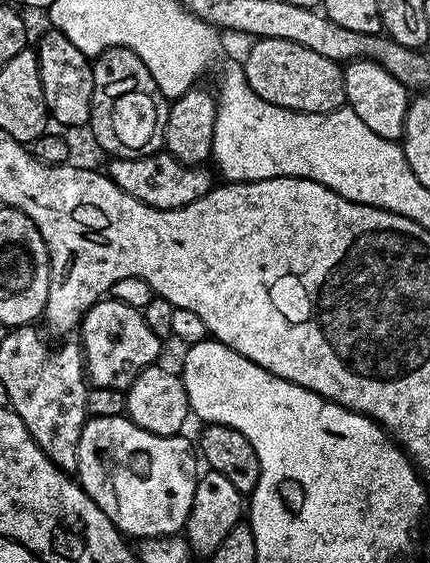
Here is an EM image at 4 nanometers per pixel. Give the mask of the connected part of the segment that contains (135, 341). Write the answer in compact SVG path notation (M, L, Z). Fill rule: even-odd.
M103 298L82 315L80 325L82 362L86 365L86 379L96 388L125 390L143 370L159 363L163 337L152 334L141 311L113 298Z

